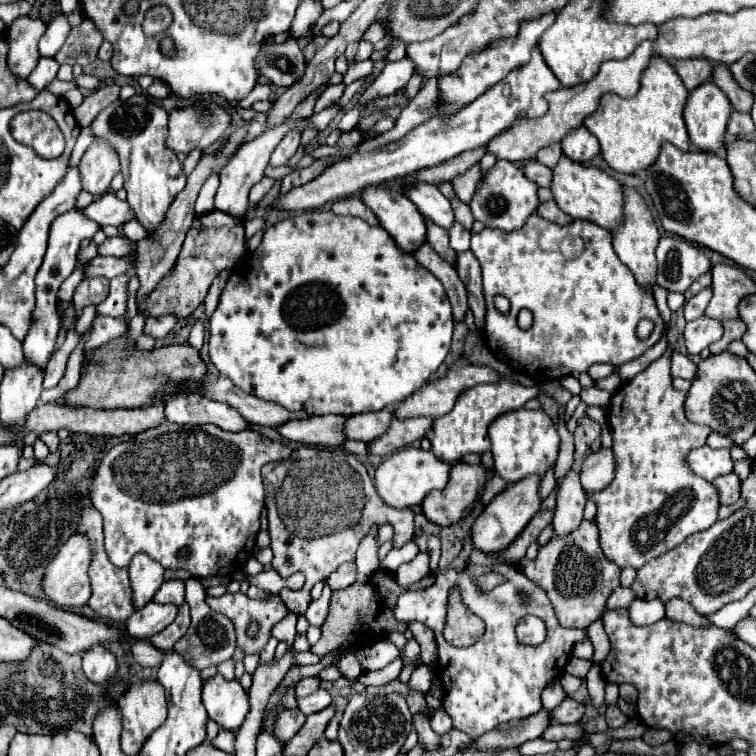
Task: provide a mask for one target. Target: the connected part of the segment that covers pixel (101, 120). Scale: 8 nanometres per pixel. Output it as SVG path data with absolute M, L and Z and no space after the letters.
M138 93L128 101L114 101L100 111L90 125L96 137L110 141L110 145L118 151L128 205L134 211L134 219L148 231L148 237L152 237L156 227L162 225L174 197L186 185L186 175L176 153L166 147L166 121L168 111L156 105L148 95Z

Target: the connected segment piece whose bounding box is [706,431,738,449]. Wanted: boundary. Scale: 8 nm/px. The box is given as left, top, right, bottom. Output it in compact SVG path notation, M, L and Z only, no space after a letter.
M712 431L710 433L710 437L708 437L708 446L712 448L728 448L732 449L733 447L738 447L736 443L732 443L729 438L723 437L721 434L716 433L716 431Z

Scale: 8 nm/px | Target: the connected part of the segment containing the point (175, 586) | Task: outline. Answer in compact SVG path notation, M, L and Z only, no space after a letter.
M180 579L174 581L164 581L164 585L156 591L154 599L156 603L174 603L174 605L182 605L184 603L184 583Z

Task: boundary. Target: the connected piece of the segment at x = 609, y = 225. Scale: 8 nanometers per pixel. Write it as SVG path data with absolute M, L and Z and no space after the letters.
M562 155L556 167L552 169L550 191L554 195L556 205L572 219L586 219L608 231L616 229L622 221L622 185L598 167L588 167Z

